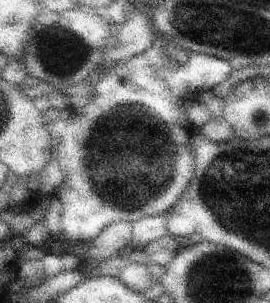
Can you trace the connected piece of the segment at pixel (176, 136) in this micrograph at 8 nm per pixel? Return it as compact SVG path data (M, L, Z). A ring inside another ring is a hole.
M154 37L144 55L122 63L116 71L104 71L94 85L94 99L82 111L74 111L72 107L58 111L50 107L44 113L44 121L52 137L54 157L64 175L62 185L52 193L52 197L62 203L62 231L58 239L72 245L88 243L96 239L104 227L116 221L134 225L140 219L170 213L176 199L186 189L196 163L192 149L194 125L186 115L188 107L198 99L200 91L210 91L214 85L226 81L230 73L232 67L224 59L204 53L190 53L182 67L170 57L166 41Z

